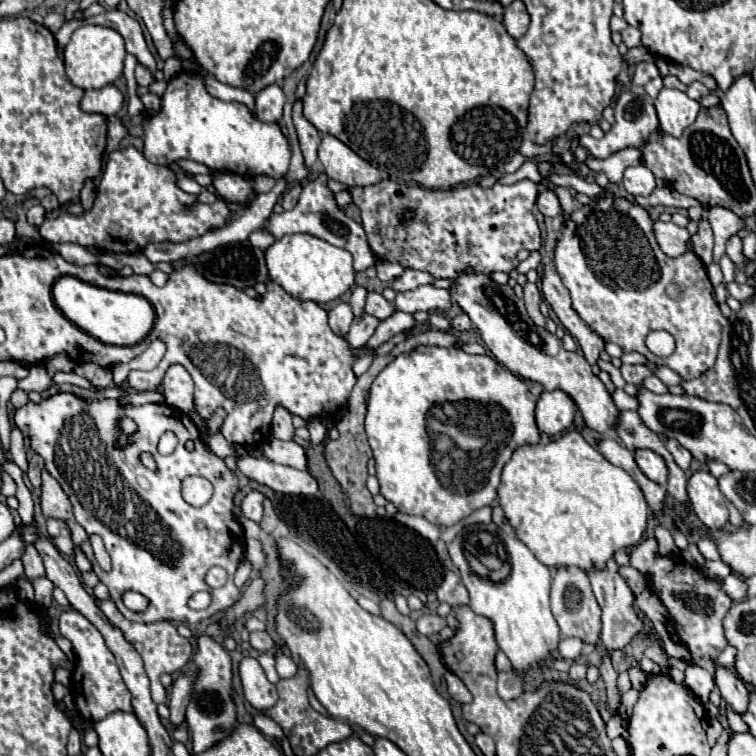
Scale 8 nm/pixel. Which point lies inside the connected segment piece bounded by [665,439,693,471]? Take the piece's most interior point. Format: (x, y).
(682, 457)

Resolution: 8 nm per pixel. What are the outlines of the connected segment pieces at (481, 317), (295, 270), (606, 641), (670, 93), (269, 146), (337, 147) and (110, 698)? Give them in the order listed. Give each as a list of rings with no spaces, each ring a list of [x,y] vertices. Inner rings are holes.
[[[465,273],[455,279],[455,285],[451,287],[451,297],[471,317],[473,327],[479,329],[483,343],[491,349],[495,359],[501,361],[511,373],[527,381],[541,383],[547,391],[565,391],[581,411],[585,425],[593,431],[615,431],[615,419],[619,419],[619,409],[615,407],[607,387],[591,371],[587,359],[583,359],[583,353],[565,351],[557,335],[549,333],[545,327],[537,327],[529,319],[523,307],[523,299],[519,299],[509,285],[497,285],[481,273]]]
[[[283,235],[265,251],[265,261],[269,269],[269,279],[281,285],[295,299],[331,303],[355,285],[351,253],[313,235]]]
[[[615,559],[607,561],[607,573],[605,571],[589,573],[589,579],[593,585],[593,593],[597,597],[597,603],[603,611],[603,615],[601,615],[601,641],[603,641],[603,647],[607,649],[607,653],[603,655],[603,659],[599,663],[599,673],[601,673],[601,677],[615,677],[615,673],[611,669],[611,653],[615,649],[627,647],[633,639],[637,639],[637,635],[645,631],[645,623],[637,611],[635,595],[633,595],[631,587],[627,585],[627,581],[621,577],[619,565],[615,563]]]
[[[661,89],[659,97],[655,99],[655,109],[659,115],[661,131],[671,137],[681,137],[685,127],[695,121],[699,113],[699,103],[689,99],[683,91]]]
[[[181,71],[167,83],[161,97],[161,111],[143,119],[143,155],[157,165],[169,165],[177,159],[193,159],[207,165],[211,171],[231,171],[241,177],[269,175],[275,181],[287,175],[289,141],[279,123],[261,123],[243,103],[227,103],[207,93],[203,81]]]
[[[323,135],[319,145],[319,161],[329,179],[335,179],[347,187],[367,187],[381,181],[381,175],[373,165],[333,135]]]
[[[75,609],[63,611],[59,617],[59,631],[65,639],[73,643],[77,661],[75,673],[71,673],[71,695],[79,713],[85,719],[103,719],[113,711],[133,711],[131,693],[127,691],[113,653],[107,649],[101,633]]]

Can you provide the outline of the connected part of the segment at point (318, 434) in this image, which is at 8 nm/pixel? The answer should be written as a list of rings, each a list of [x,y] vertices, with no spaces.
[[[311,419],[311,421],[307,423],[307,429],[309,429],[309,433],[311,433],[309,441],[311,441],[313,445],[319,445],[319,443],[325,441],[325,437],[327,437],[327,425],[325,425],[323,419]]]

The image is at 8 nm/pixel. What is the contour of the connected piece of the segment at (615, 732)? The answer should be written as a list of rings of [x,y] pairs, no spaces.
[[[614,715],[606,723],[606,732],[610,739],[622,736],[625,729],[627,729],[627,723],[619,715]]]

